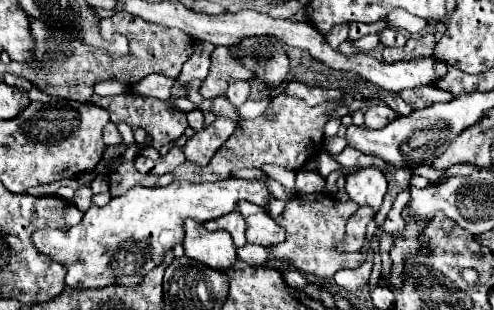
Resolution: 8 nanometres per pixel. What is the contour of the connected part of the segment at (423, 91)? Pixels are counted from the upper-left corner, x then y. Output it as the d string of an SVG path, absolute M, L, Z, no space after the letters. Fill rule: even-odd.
M422 86L422 88L402 90L400 96L402 96L402 100L404 100L406 104L410 104L414 110L416 110L416 108L432 106L434 102L448 102L448 100L454 98L450 92L444 92L444 90L434 88L434 86Z

